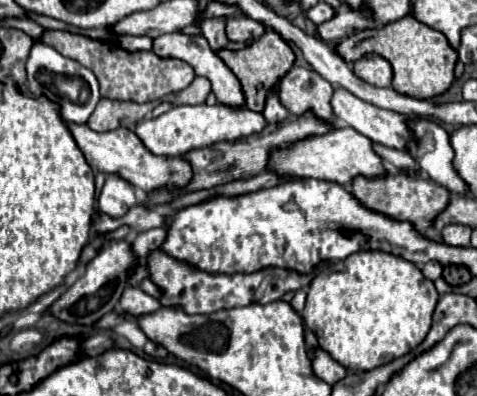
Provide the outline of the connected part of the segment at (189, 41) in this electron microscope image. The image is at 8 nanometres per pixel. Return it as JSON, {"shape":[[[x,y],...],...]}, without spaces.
{"shape":[[[167,33],[161,37],[153,39],[153,53],[159,57],[173,57],[173,59],[181,59],[187,61],[193,69],[195,75],[203,75],[211,81],[213,85],[213,93],[217,97],[219,103],[225,105],[235,105],[235,107],[245,107],[245,99],[243,99],[243,91],[241,91],[241,83],[239,79],[229,71],[229,67],[211,51],[209,43],[205,41],[203,35],[185,35],[185,33]]]}

